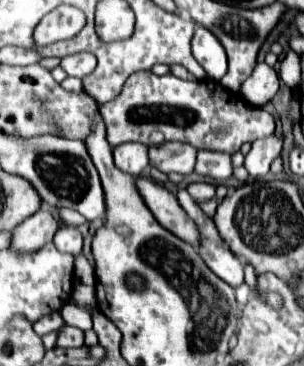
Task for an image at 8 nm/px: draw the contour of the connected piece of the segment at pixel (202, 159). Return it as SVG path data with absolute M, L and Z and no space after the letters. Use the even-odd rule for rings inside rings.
M201 150L197 154L195 172L201 176L209 176L217 182L229 179L232 176L233 165L231 155L224 152L209 152ZM221 168L221 170L219 170Z

